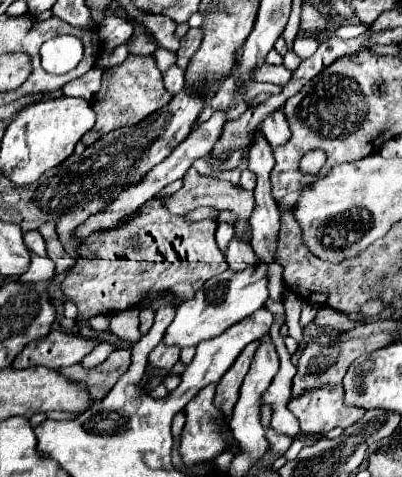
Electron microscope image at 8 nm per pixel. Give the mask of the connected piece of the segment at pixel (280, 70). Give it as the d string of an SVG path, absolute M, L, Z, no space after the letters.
M261 65L255 71L255 81L265 81L265 83L275 83L275 85L287 85L291 81L293 71L285 69L283 65Z

